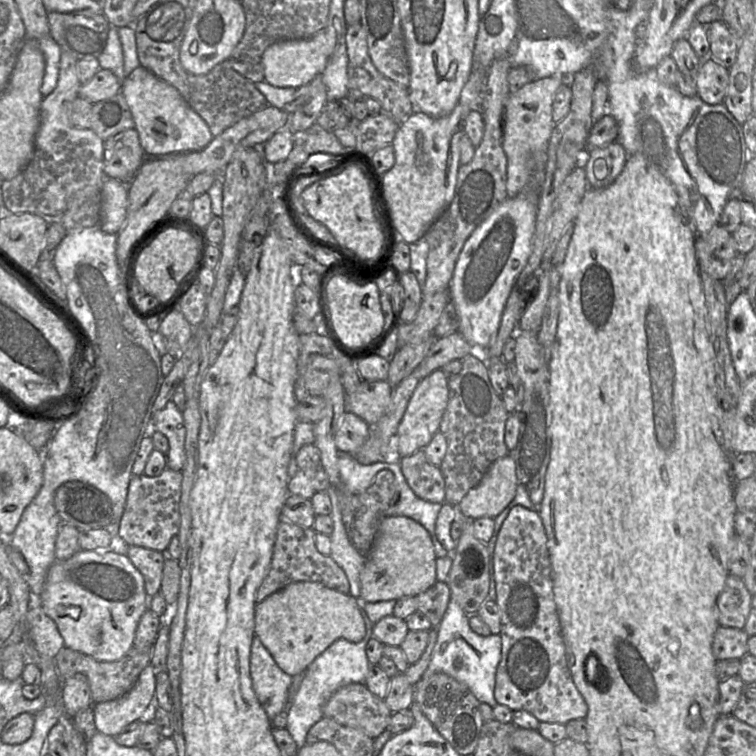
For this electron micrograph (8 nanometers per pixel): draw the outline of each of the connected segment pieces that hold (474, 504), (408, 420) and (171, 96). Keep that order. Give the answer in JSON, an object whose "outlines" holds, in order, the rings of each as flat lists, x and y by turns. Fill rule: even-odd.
{"outlines":[[[510,455,497,459,482,480,458,504,458,518,476,520,495,518,514,499,518,480]],[[441,369,421,379,416,386,395,435,395,451,400,458,424,449,439,431,442,416,449,400,448,377]],[[143,67,136,68,126,76,121,93,132,113,146,157,201,151,214,138,206,122,189,106,178,90]]]}

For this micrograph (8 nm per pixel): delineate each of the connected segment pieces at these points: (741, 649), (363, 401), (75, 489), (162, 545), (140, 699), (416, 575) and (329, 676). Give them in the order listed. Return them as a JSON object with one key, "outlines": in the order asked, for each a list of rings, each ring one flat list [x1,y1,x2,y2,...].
{"outlines":[[[719,626,715,632,712,651,717,660,741,659,748,653,749,635,744,629]],[[362,380,353,393,346,395,346,410,374,425,385,414,393,390,387,380]],[[82,481,63,483,55,492,54,505,62,524,70,524,78,530,101,529,113,523,108,496]],[[166,467,155,477,133,475,129,484,126,506,119,522,117,535,128,546,140,546,163,552,180,527,179,504,181,498,182,471]],[[149,664,126,694,114,700,93,704,96,729,116,737,127,725,143,719,155,705,155,683,153,667]],[[404,516,383,517,360,575,362,603,417,597,436,582,436,555,428,531]],[[366,632,365,637,357,643,338,639,317,656,305,670,300,688,286,710,286,729,294,739,298,749,306,744,306,736,310,728,324,717,323,708,335,691,351,683,365,684,371,665,366,655,366,645,372,637,372,632]]]}

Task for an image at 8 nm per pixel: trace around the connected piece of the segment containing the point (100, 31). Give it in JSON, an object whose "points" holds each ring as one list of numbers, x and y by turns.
{"points":[[90,9,70,13,48,12,48,23,50,36,62,52,70,53,76,60,98,59,111,27,103,13]]}

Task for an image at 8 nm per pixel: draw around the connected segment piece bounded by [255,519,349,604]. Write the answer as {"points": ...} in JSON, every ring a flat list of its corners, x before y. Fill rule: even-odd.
{"points":[[282,519,277,528,277,536,270,569,258,588,255,603,259,604,271,594,294,582,319,582,324,586,349,594,349,581,342,568,329,556,321,554,315,545,313,527,306,528]]}

